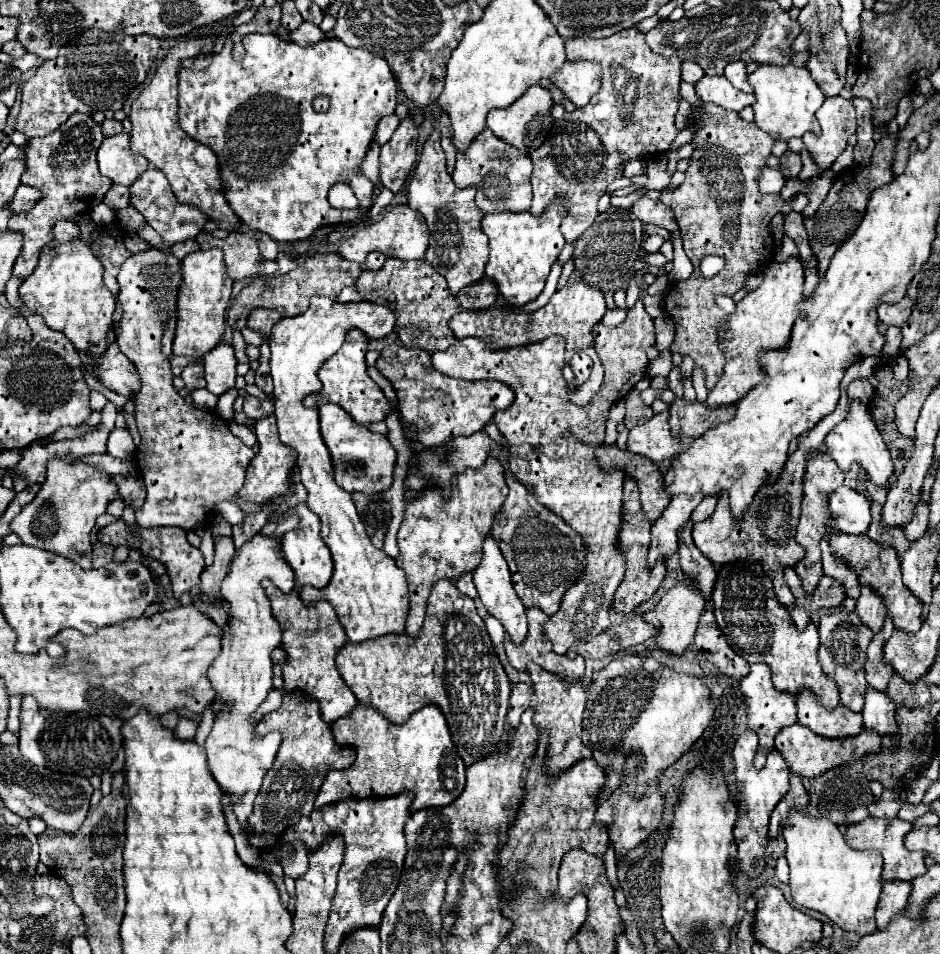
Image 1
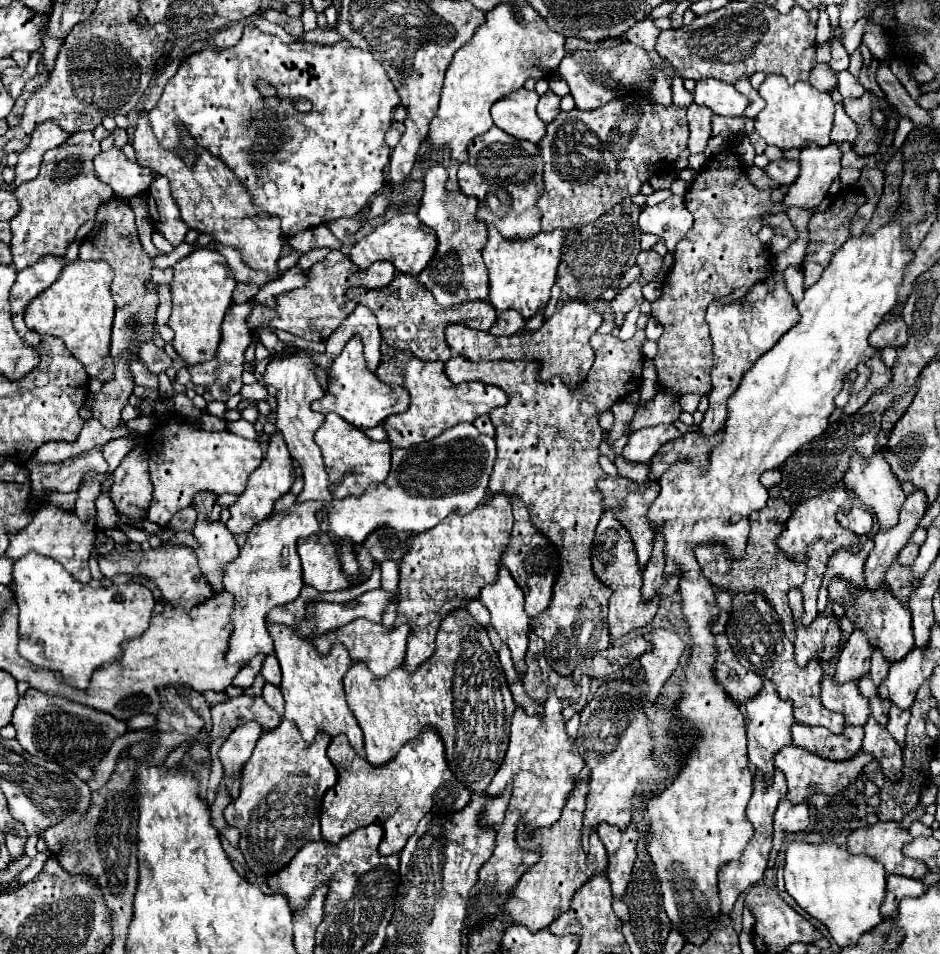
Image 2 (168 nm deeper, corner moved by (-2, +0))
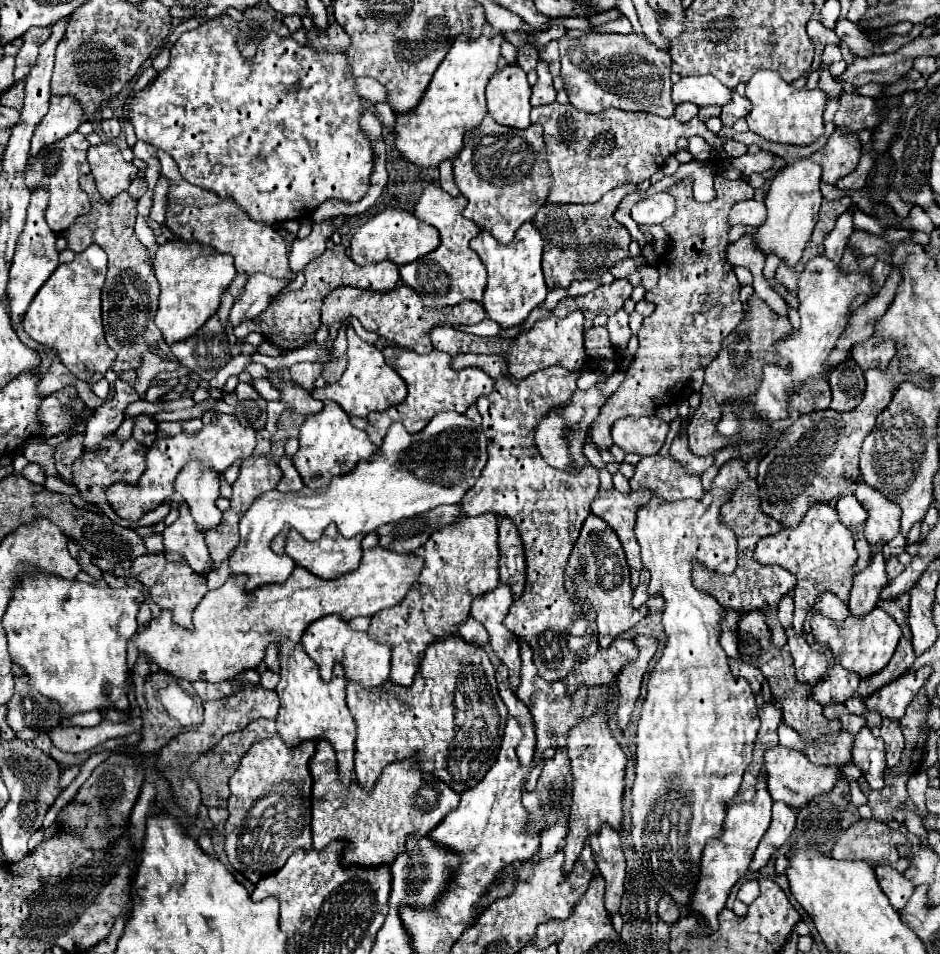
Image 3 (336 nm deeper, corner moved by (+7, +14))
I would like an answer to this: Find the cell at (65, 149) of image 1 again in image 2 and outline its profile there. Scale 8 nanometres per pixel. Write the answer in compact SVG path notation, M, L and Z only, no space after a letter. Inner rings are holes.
M75 132L57 148L51 148L43 156L41 172L35 180L21 184L15 196L21 204L19 214L11 220L11 254L17 270L29 268L45 256L65 256L67 244L75 238L77 230L95 218L97 208L113 198L113 192L103 184L93 168L93 158L101 152L93 132Z

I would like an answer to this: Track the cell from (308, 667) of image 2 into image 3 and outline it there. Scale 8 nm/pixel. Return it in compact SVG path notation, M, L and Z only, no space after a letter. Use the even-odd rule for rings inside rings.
M282 642L278 644L282 650L280 656L280 684L276 688L280 696L280 712L276 716L276 732L284 740L286 746L294 748L306 740L328 740L336 750L338 762L338 778L344 786L352 784L354 770L354 740L356 740L356 724L346 706L346 678L342 674L342 666L334 666L332 682L322 682L318 674L316 662L304 652L302 644Z

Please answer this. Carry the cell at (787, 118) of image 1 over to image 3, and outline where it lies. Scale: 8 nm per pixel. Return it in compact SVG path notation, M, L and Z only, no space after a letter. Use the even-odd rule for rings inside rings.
M760 70L746 84L746 96L752 102L752 112L746 116L750 130L770 142L806 146L824 134L822 112L826 98L822 98L820 90L796 90L792 84L778 78L774 70Z

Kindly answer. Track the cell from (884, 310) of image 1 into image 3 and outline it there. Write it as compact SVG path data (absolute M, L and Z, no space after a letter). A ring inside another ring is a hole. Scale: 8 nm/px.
M868 338L866 342L860 342L858 346L854 346L854 352L852 352L852 360L864 372L870 368L878 368L884 372L894 356L896 356L896 346L880 338Z

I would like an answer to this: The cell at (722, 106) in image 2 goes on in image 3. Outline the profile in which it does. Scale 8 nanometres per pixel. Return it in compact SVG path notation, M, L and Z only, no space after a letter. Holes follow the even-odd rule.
M690 76L690 78L680 78L678 84L672 88L672 100L674 104L684 104L692 102L698 108L702 106L724 106L732 100L732 94L718 78L714 76Z

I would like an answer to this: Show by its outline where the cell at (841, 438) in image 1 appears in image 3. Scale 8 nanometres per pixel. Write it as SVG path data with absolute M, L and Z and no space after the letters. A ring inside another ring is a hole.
M858 482L856 498L868 512L868 520L864 524L864 536L870 544L870 554L874 554L878 544L892 542L900 532L900 510L894 502L886 500L886 496L870 490L870 486Z

